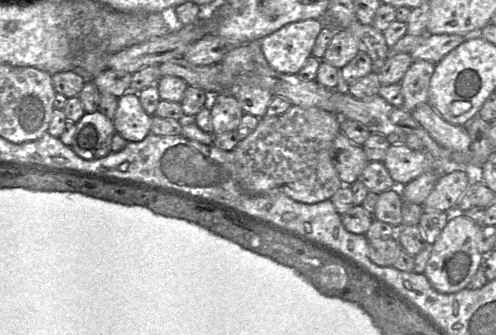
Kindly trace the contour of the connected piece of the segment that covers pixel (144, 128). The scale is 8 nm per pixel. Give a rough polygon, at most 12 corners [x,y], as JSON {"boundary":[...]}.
{"boundary":[[138,94],[118,98],[114,127],[128,142],[142,141],[152,116]]}

